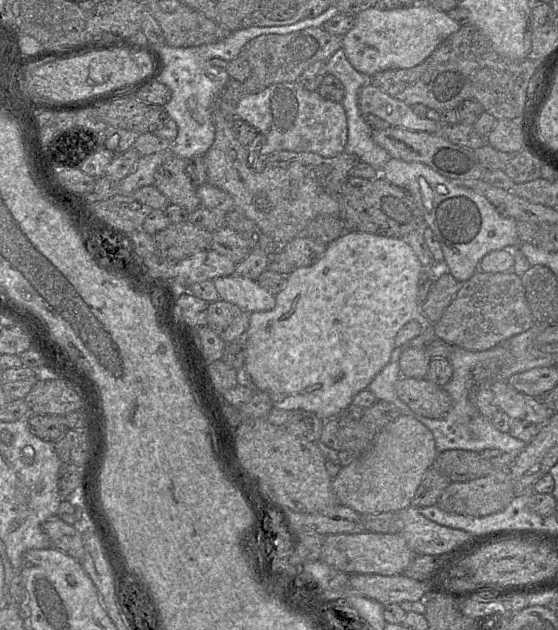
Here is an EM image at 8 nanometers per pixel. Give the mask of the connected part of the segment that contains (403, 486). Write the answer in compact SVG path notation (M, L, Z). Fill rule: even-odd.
M400 415L377 434L371 447L332 478L339 504L360 514L399 512L412 505L426 472L438 456L432 432L416 418Z

